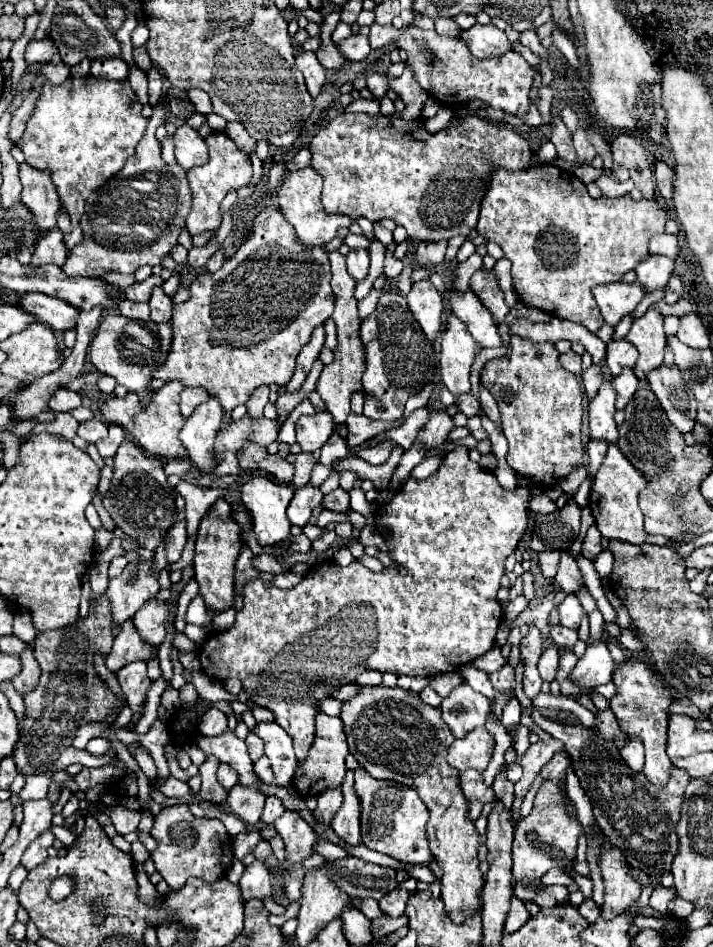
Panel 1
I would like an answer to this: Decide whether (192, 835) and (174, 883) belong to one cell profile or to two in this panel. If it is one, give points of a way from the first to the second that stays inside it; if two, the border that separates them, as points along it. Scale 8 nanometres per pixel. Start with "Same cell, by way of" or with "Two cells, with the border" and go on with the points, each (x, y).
Same cell, by way of (178, 849), (169, 857)

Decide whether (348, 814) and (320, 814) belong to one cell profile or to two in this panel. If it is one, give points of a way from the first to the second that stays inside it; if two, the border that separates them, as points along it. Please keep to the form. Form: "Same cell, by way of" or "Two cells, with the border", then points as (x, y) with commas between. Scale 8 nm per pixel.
Two cells, with the border (331, 827), (331, 823), (333, 822), (334, 816), (337, 814), (337, 811), (340, 809), (340, 806), (342, 805), (343, 798), (340, 788)

